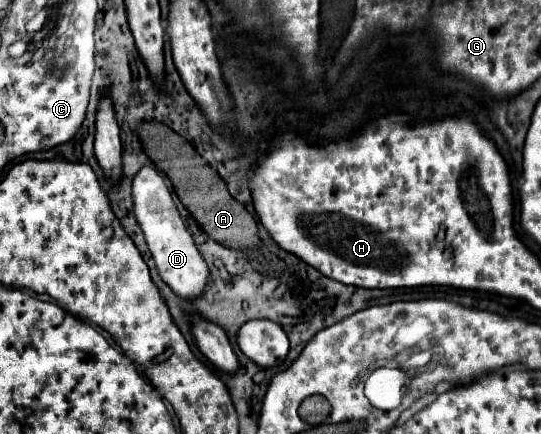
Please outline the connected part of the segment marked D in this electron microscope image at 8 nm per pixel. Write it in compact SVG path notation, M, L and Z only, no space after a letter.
M143 167L135 175L133 211L135 211L137 223L141 225L145 233L145 241L155 259L161 279L175 291L175 295L179 295L185 301L197 301L199 297L203 297L203 289L207 287L207 281L209 281L209 267L203 255L199 253L199 249L195 247L191 233L185 229L185 223L173 203L173 197L155 167Z

